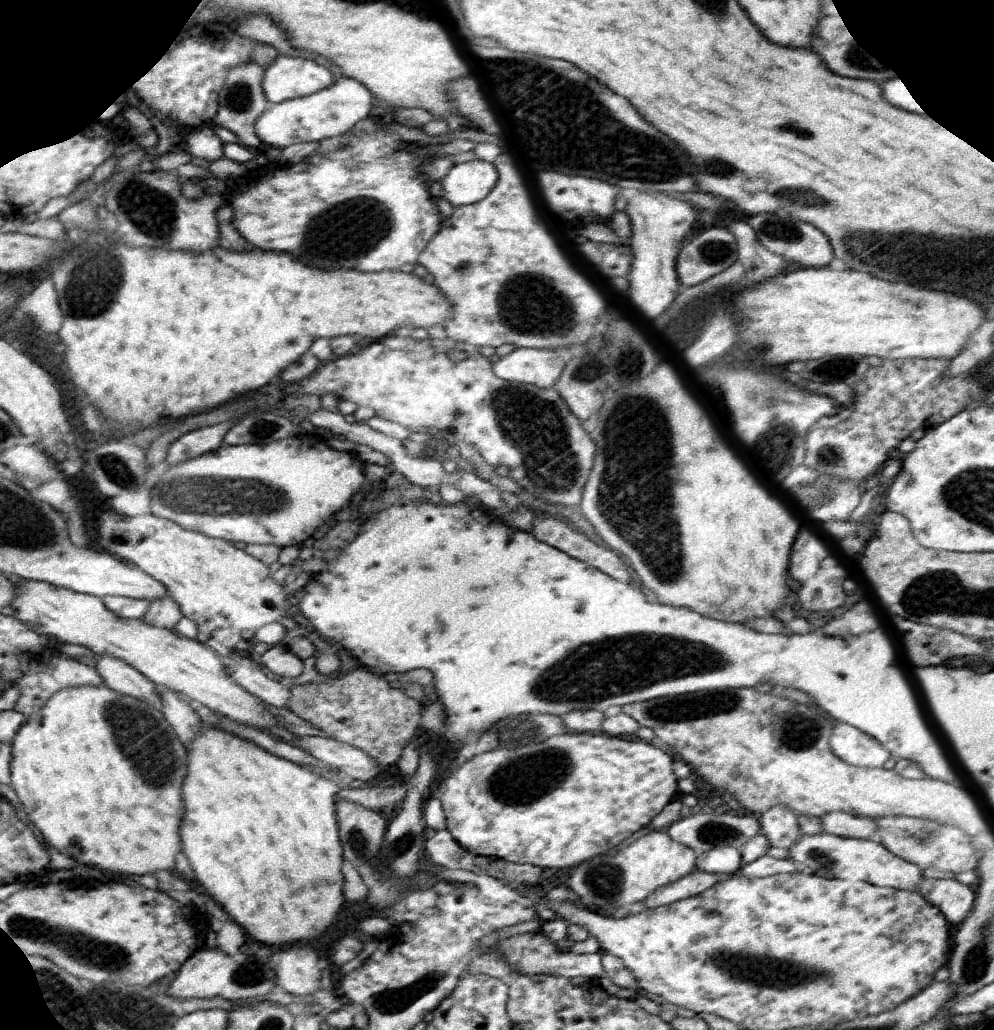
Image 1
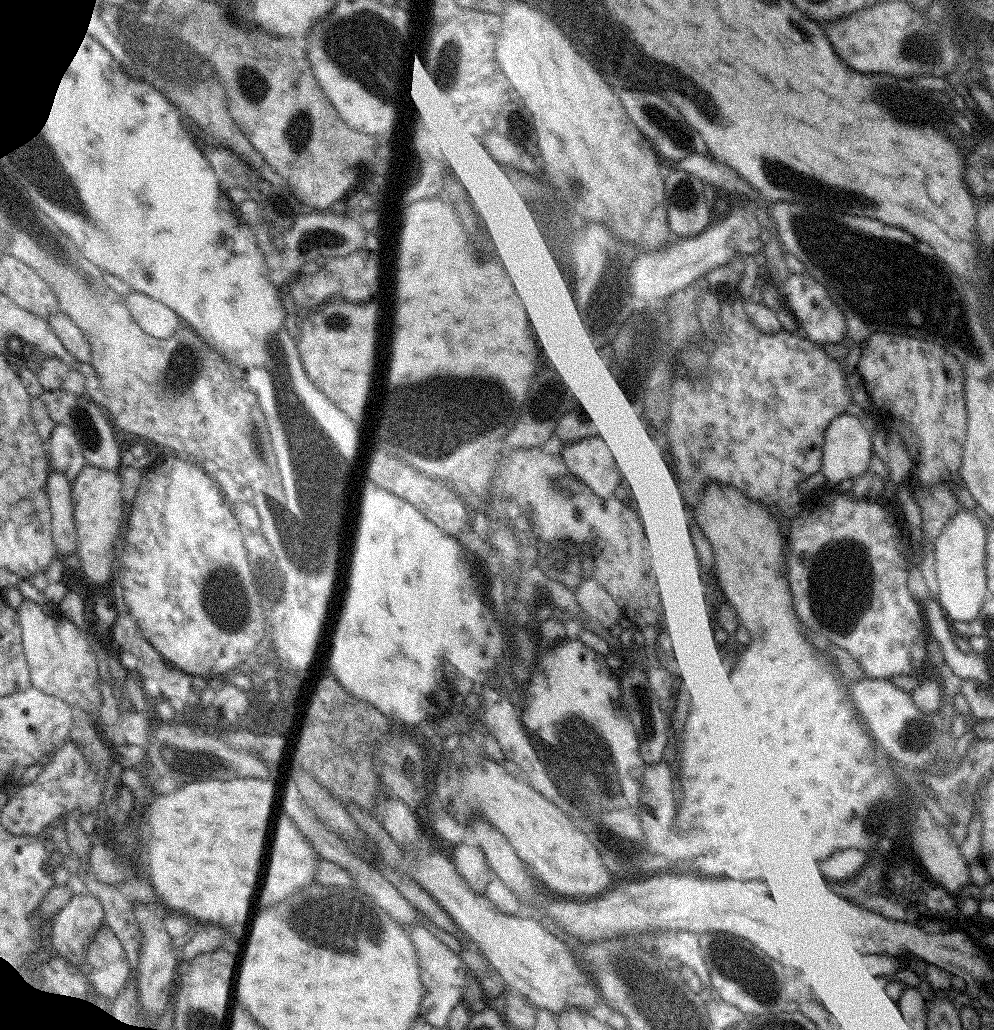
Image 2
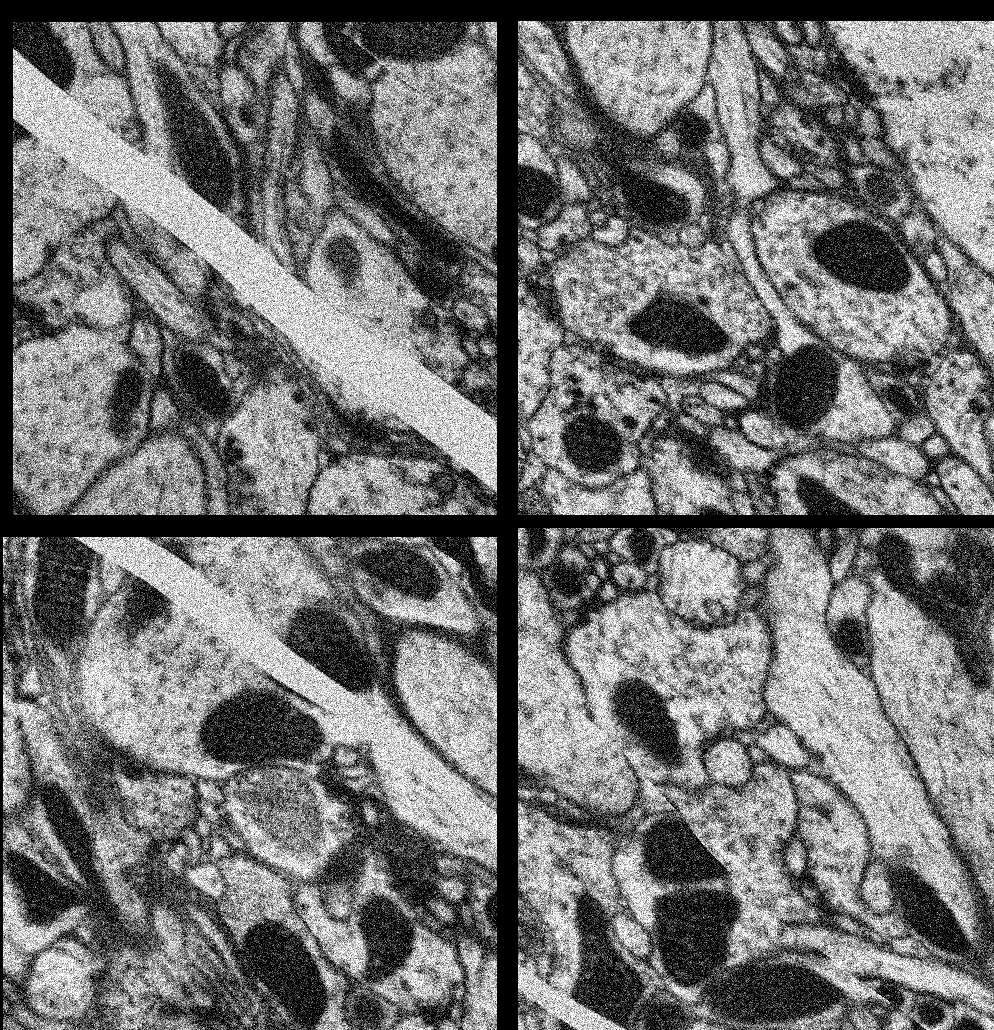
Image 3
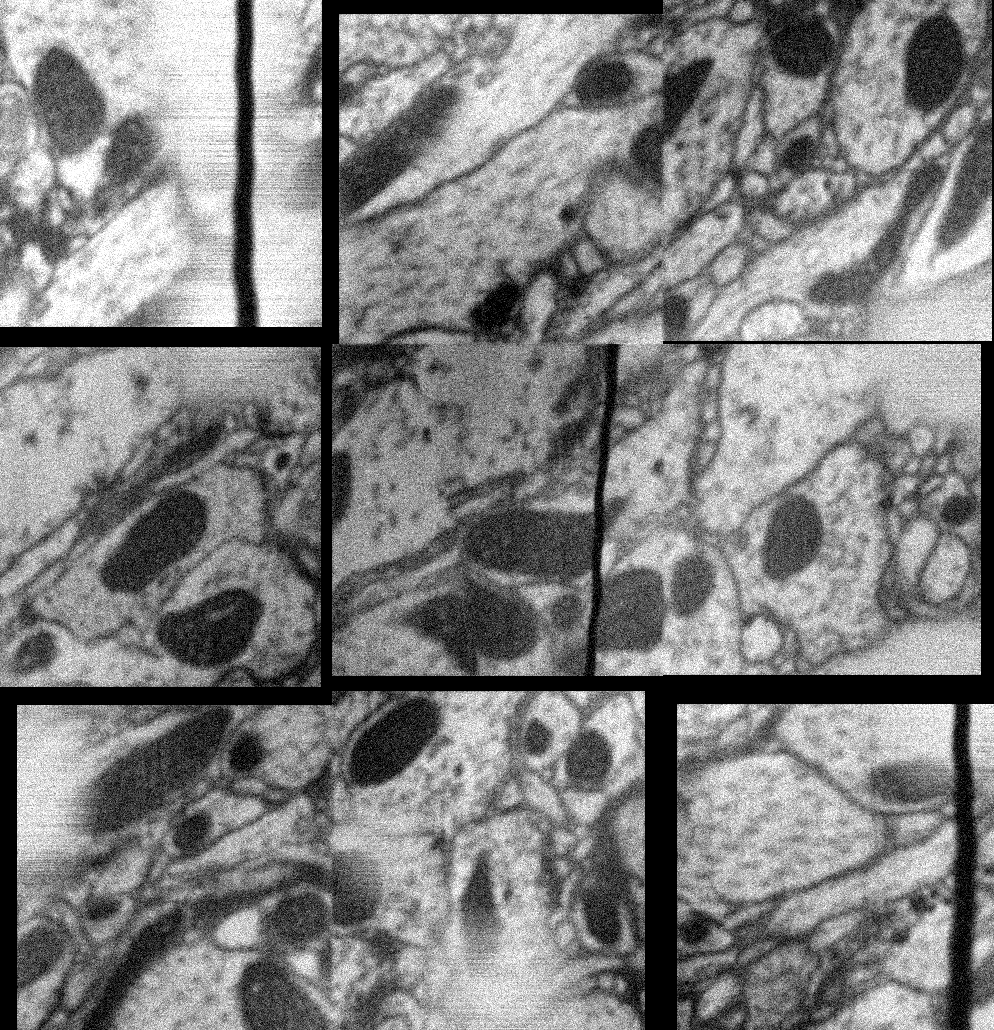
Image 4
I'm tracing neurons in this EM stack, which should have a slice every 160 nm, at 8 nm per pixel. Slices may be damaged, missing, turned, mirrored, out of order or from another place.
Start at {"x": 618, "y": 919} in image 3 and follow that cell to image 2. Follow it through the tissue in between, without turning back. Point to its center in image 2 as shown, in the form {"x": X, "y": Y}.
{"x": 590, "y": 458}

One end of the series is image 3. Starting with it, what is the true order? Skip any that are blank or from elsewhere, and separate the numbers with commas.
3, 4, 1, 2

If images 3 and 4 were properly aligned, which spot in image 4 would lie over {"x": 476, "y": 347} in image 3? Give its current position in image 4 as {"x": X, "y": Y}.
{"x": 645, "y": 383}

